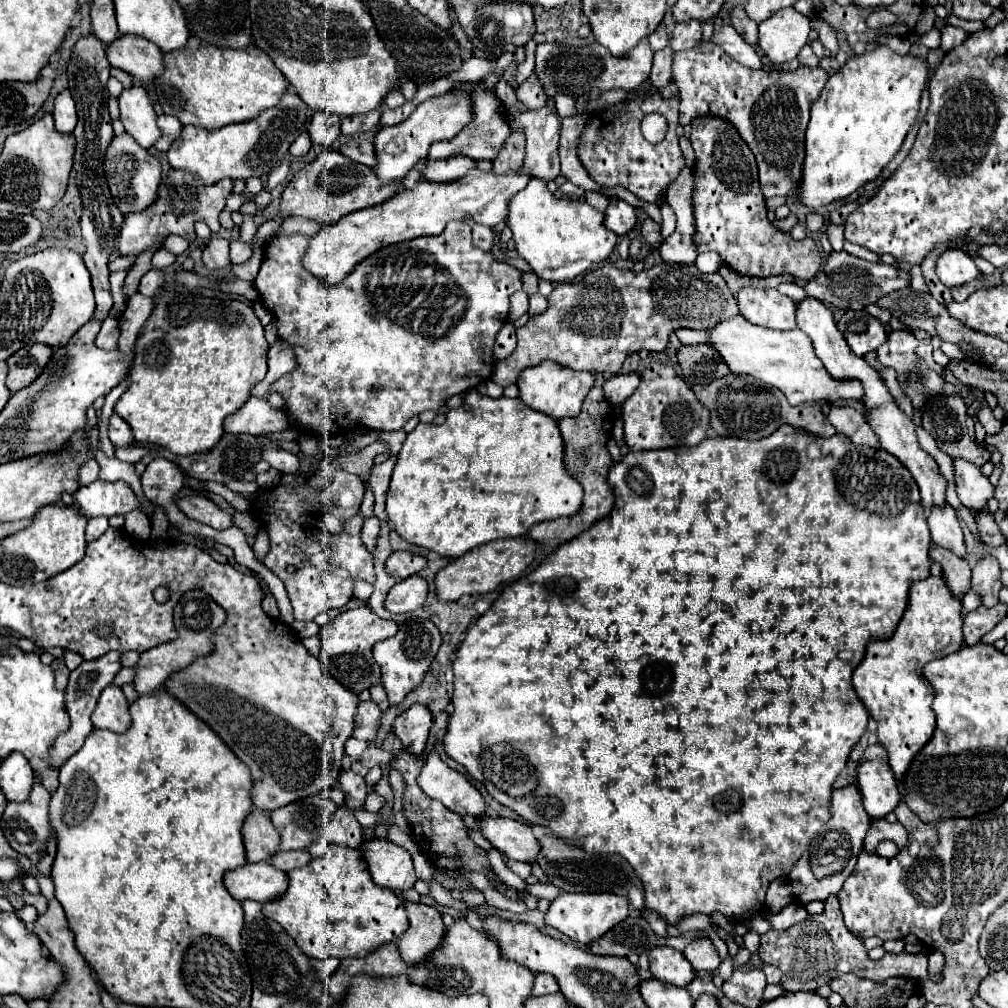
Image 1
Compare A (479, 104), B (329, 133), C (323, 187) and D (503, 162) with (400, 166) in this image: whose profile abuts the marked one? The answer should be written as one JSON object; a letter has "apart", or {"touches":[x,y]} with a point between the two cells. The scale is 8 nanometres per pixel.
{"A":{"touches":[464,126]},"B":"apart","C":{"touches":[382,180]},"D":"apart"}

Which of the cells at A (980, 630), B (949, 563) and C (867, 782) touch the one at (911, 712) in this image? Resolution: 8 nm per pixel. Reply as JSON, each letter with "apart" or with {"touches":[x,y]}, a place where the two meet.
{"A":{"touches":[962,632]},"B":{"touches":[946,580]},"C":{"touches":[888,762]}}

